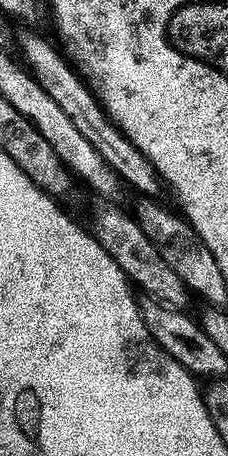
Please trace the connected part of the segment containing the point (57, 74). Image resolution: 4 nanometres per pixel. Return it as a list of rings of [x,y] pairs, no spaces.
[[[23,32],[20,36],[18,33],[17,48],[18,44],[20,52],[18,55],[21,60],[23,55],[22,63],[30,70],[35,81],[41,86],[41,90],[45,90],[45,94],[49,94],[49,98],[53,98],[53,102],[61,106],[61,111],[73,121],[73,126],[77,126],[78,132],[89,141],[89,146],[93,146],[93,150],[97,150],[97,154],[101,154],[101,158],[109,162],[109,166],[117,173],[124,185],[128,189],[136,188],[145,198],[162,197],[165,185],[163,179],[157,174],[153,162],[149,162],[149,158],[141,154],[137,146],[133,146],[133,142],[129,142],[129,138],[103,109],[98,96],[89,87],[88,81],[76,71],[68,59],[66,61],[59,54],[60,49],[58,47],[55,49],[35,32]]]

